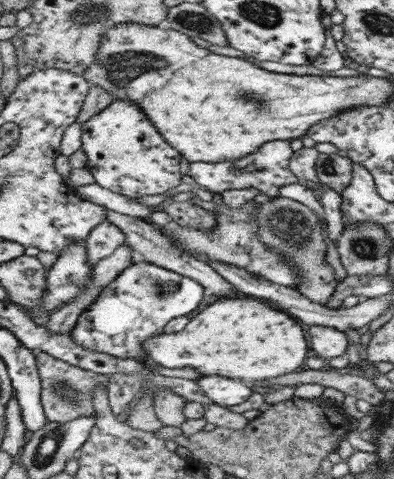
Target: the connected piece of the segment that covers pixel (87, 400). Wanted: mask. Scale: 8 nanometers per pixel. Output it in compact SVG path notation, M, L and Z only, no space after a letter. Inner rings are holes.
M45 352L38 353L37 361L40 377L43 381L43 406L50 422L68 423L79 417L95 413L95 387L97 385L108 387L110 374L100 374L81 369Z

